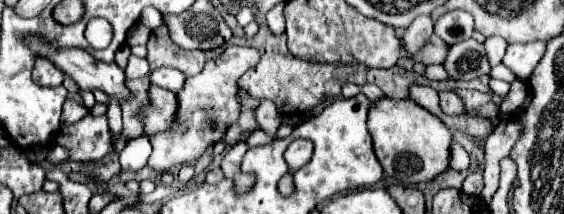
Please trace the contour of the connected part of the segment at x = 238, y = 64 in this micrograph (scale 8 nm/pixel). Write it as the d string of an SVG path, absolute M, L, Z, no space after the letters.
M227 46L219 58L207 60L201 76L193 76L185 80L185 86L177 92L177 112L175 112L175 126L167 132L157 132L149 136L153 152L147 164L157 172L165 174L173 166L193 164L199 160L205 150L219 140L225 138L227 128L239 118L241 114L241 98L239 98L239 84L237 80L245 74L247 68L259 62L259 50L249 46Z

